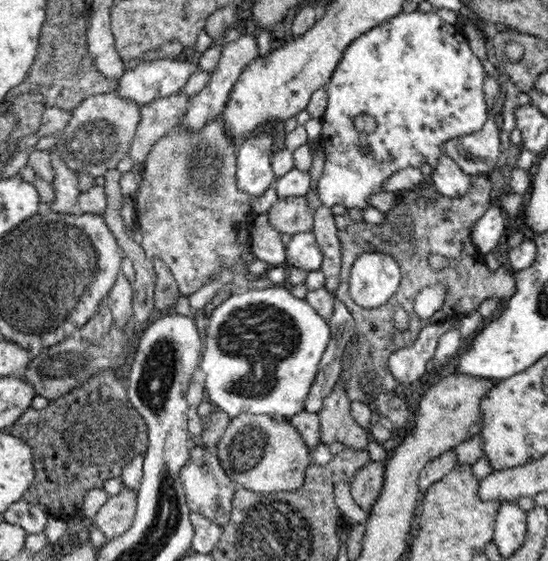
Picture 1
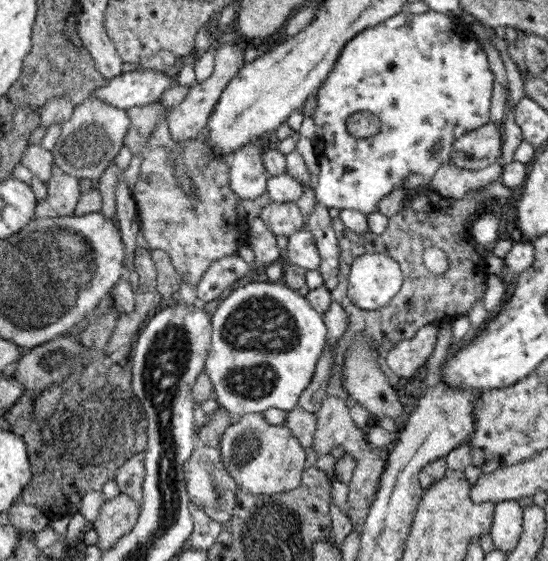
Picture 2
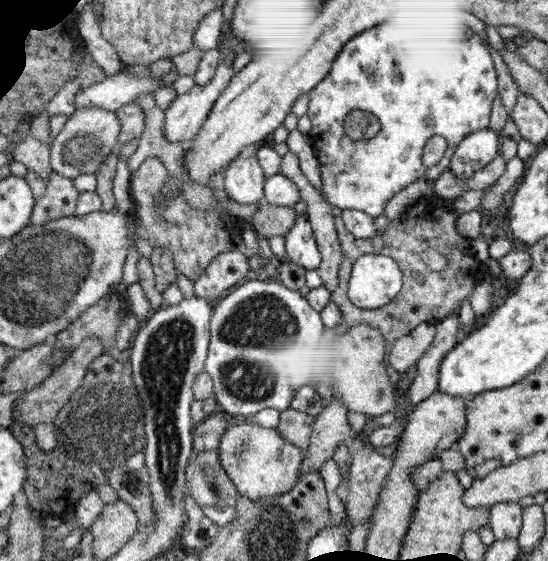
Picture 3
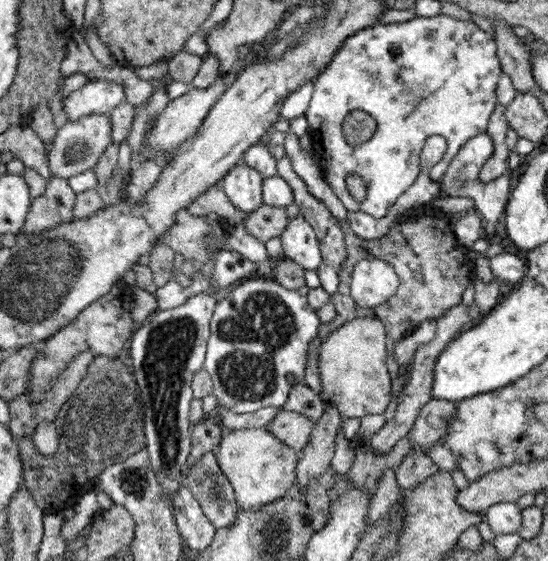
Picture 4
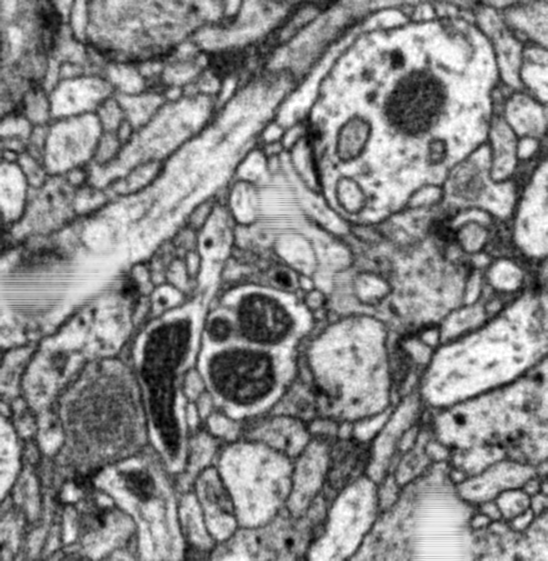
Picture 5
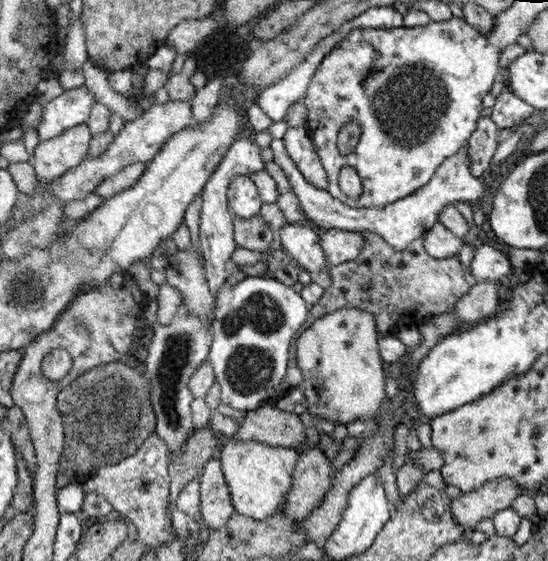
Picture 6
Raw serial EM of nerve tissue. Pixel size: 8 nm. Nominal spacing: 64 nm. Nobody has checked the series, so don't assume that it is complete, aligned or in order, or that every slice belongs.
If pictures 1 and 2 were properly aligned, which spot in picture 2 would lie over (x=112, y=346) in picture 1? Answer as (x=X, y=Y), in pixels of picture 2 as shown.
(x=115, y=340)

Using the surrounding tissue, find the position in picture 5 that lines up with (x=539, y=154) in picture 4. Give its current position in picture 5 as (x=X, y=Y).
(x=547, y=156)

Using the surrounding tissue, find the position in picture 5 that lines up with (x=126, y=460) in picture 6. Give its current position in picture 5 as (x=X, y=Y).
(x=125, y=459)

